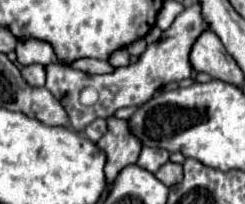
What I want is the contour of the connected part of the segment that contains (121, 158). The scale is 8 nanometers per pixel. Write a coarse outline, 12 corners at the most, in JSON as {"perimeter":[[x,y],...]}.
{"perimeter":[[108,117],[96,143],[106,151],[106,181],[136,163],[142,143],[126,119]]}

